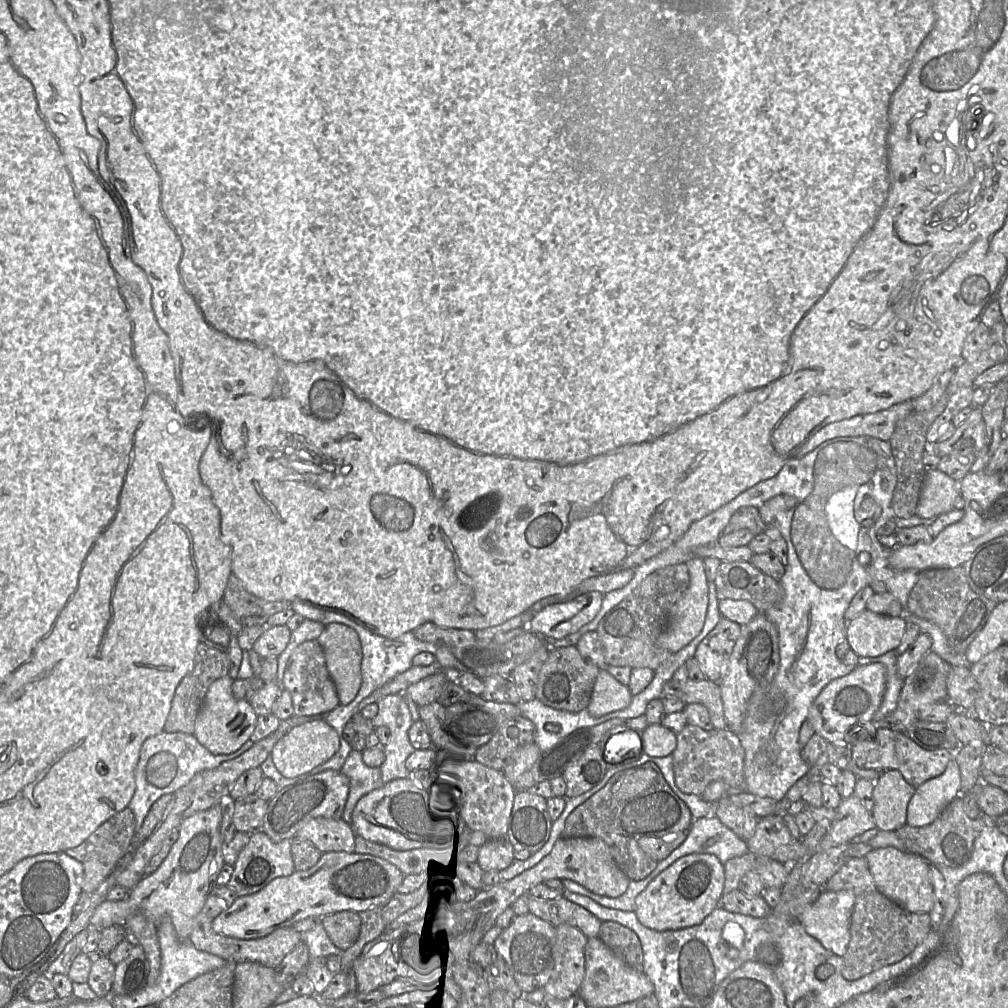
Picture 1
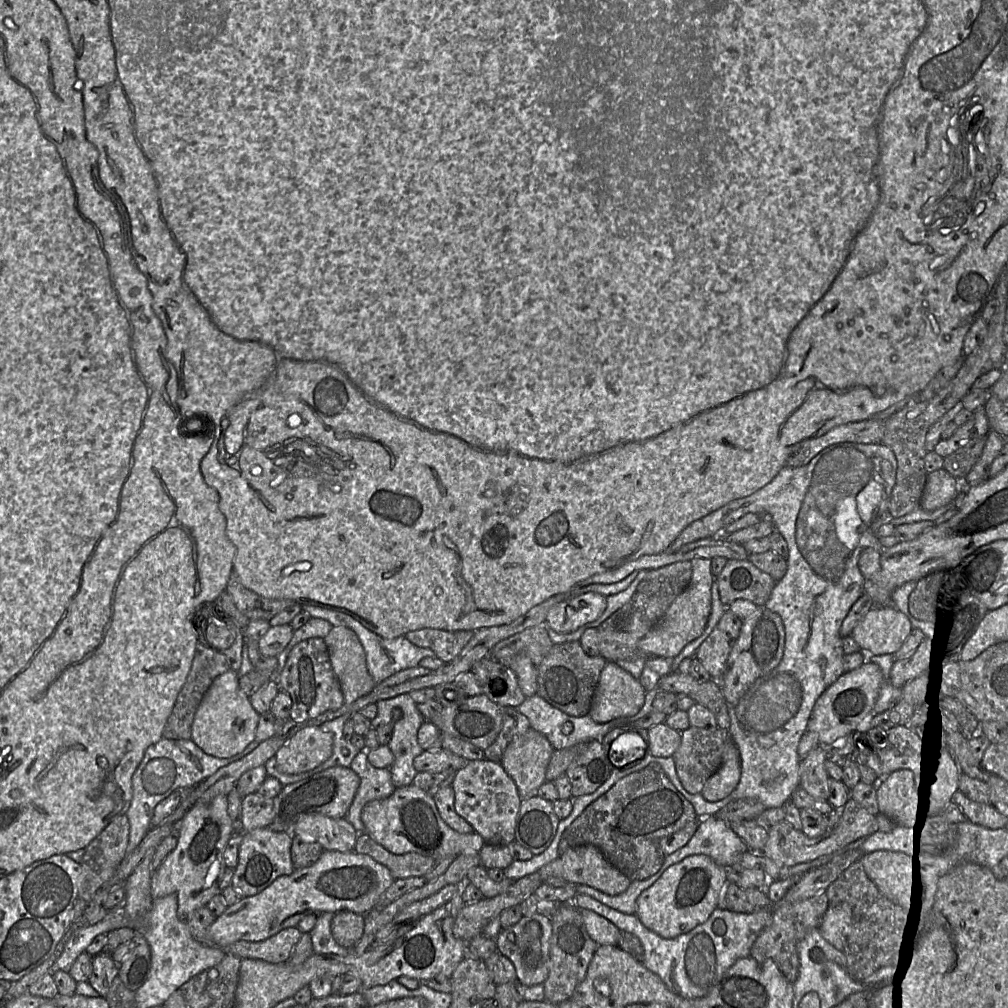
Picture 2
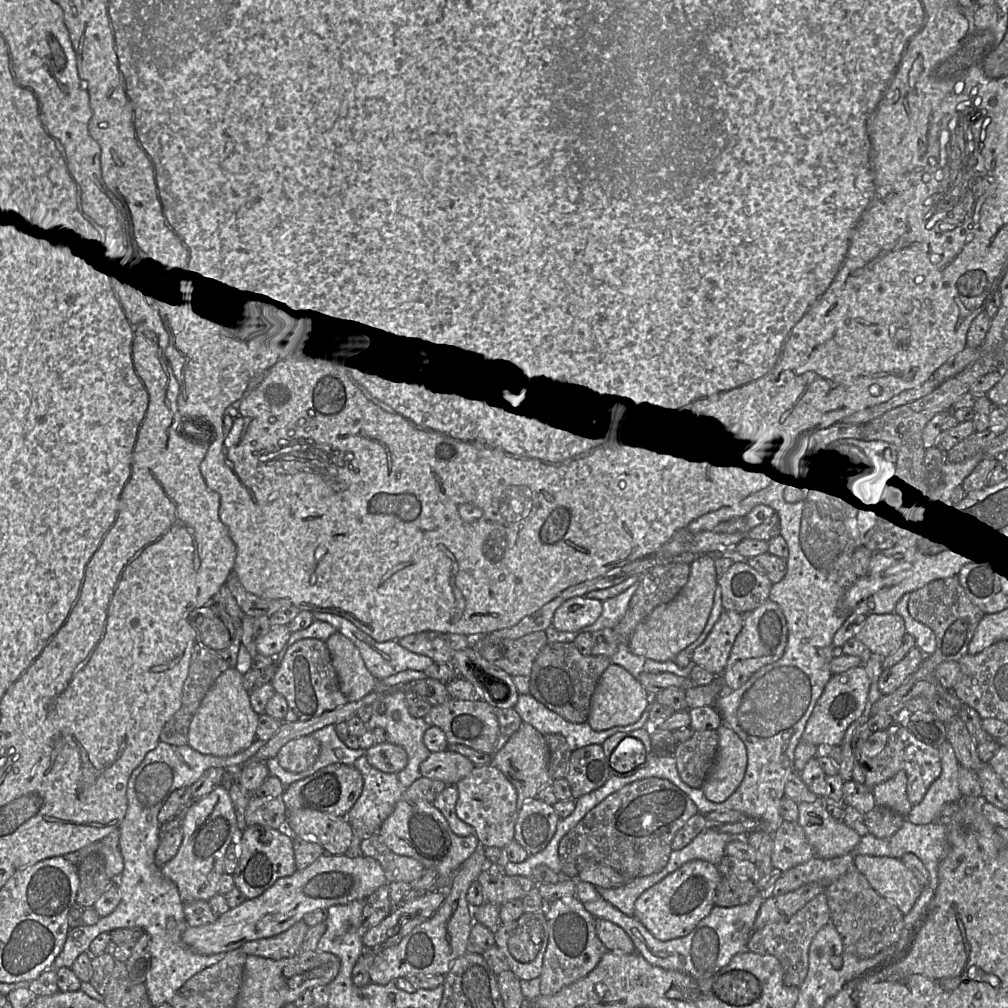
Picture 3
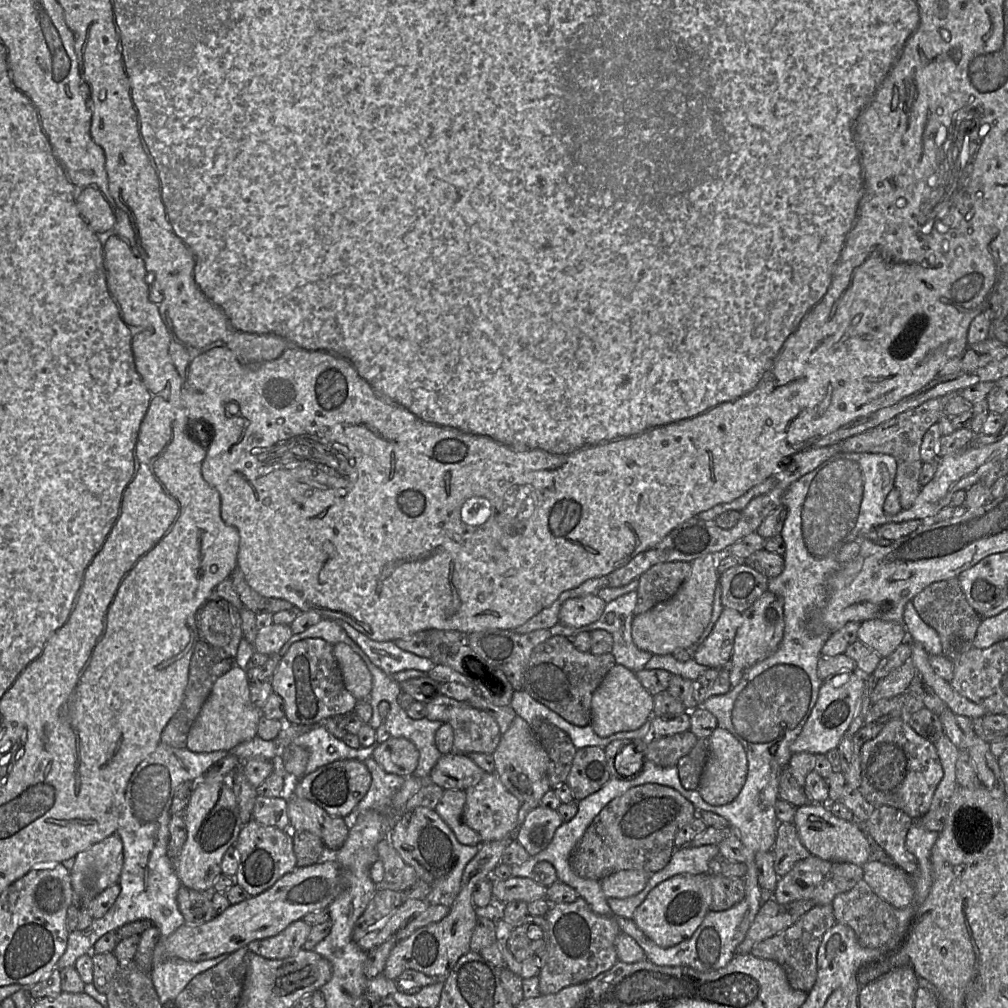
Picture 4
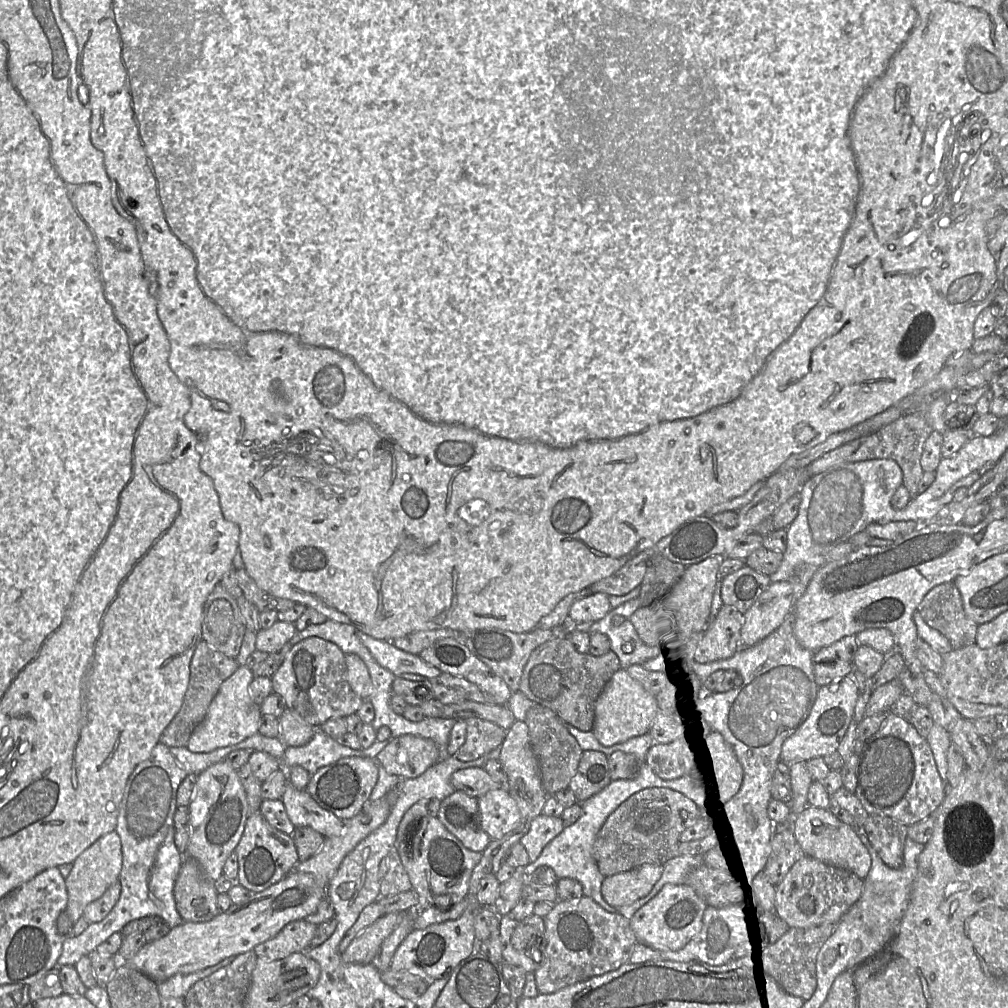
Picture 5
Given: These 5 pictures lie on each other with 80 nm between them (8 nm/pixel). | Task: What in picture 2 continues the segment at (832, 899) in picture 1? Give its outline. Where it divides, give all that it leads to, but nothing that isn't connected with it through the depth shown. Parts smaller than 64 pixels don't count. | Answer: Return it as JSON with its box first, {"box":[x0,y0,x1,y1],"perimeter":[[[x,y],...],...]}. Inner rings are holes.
{"box":[817,903,851,951],"perimeter":[[[829,903],[829,907],[823,915],[817,929],[822,937],[834,948],[843,951],[845,947],[846,936],[851,931],[851,927],[851,907],[847,903]]]}

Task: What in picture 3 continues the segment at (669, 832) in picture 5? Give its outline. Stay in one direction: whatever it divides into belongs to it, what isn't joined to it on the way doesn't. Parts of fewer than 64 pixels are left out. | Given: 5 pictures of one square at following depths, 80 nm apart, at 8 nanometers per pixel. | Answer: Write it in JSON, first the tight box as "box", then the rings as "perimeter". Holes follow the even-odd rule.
{"box":[558,777,699,882],"perimeter":[[[650,777],[627,784],[592,808],[560,840],[558,855],[562,879],[577,880],[577,861],[580,857],[590,857],[613,868],[626,882],[655,874],[667,865],[672,852],[671,843],[677,832],[697,814],[699,811],[695,803],[666,779]]]}

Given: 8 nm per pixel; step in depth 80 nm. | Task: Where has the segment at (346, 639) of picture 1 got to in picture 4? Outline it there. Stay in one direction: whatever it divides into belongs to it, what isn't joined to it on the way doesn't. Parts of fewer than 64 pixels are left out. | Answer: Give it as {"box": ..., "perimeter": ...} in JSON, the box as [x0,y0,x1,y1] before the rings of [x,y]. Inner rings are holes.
{"box":[333,642,372,701],"perimeter":[[[343,642],[333,645],[333,654],[347,691],[357,701],[367,701],[372,689],[372,675],[362,658]]]}

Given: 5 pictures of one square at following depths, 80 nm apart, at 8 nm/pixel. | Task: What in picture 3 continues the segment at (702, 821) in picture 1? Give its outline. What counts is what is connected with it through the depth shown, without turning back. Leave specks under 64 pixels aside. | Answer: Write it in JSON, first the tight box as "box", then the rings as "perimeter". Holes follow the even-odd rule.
{"box":[660,824,744,879],"perimeter":[[[708,824],[687,846],[671,852],[667,865],[660,871],[660,879],[692,860],[704,860],[717,866],[725,855],[726,845],[739,838],[744,837],[719,832]]]}

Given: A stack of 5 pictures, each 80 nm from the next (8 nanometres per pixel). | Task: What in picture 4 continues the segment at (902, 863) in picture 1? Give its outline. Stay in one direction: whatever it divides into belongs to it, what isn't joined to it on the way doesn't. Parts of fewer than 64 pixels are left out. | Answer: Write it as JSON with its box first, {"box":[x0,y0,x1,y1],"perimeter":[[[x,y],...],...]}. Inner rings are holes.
{"box":[862,860,915,909],"perimeter":[[[871,860],[862,869],[863,881],[880,899],[896,909],[911,904],[915,894],[912,878],[901,868]]]}

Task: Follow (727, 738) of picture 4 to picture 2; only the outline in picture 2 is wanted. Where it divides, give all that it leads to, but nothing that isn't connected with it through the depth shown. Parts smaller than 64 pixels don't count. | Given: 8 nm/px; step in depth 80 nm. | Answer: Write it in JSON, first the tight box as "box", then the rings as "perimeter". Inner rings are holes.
{"box":[702,744,741,802],"perimeter":[[[735,744],[727,746],[725,761],[721,767],[707,780],[702,796],[708,802],[717,802],[737,787],[741,776],[740,753]]]}

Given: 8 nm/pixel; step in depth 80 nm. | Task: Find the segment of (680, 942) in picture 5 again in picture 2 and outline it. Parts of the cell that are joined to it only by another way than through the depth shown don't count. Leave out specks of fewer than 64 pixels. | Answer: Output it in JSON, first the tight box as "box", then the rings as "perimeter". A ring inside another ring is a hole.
{"box":[636,855,727,938],"perimeter":[[[692,855],[667,868],[636,900],[636,915],[642,924],[663,938],[675,938],[705,922],[717,907],[727,884],[724,867],[706,855]]]}

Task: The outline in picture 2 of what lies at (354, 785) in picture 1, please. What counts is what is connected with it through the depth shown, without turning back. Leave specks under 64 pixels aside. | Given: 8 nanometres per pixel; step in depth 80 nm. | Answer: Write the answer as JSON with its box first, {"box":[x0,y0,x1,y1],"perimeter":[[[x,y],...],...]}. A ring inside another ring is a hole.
{"box":[345,750,396,833],"perimeter":[[[361,750],[355,756],[350,768],[359,776],[360,785],[345,818],[358,833],[365,833],[361,819],[363,807],[370,801],[389,797],[396,788],[392,783],[390,770],[373,767],[367,760],[366,750]]]}

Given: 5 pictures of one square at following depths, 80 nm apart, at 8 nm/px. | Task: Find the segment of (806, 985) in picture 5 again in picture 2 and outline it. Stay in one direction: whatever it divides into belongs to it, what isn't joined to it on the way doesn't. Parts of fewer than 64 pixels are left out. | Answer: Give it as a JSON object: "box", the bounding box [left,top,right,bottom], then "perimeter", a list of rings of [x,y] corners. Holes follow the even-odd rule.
{"box":[750,892,829,983],"perimeter":[[[821,892],[806,900],[793,903],[781,901],[771,907],[773,915],[771,923],[754,941],[750,955],[758,961],[773,960],[786,979],[793,983],[798,977],[800,966],[797,945],[810,930],[818,928],[829,907],[829,899],[824,892]]]}

